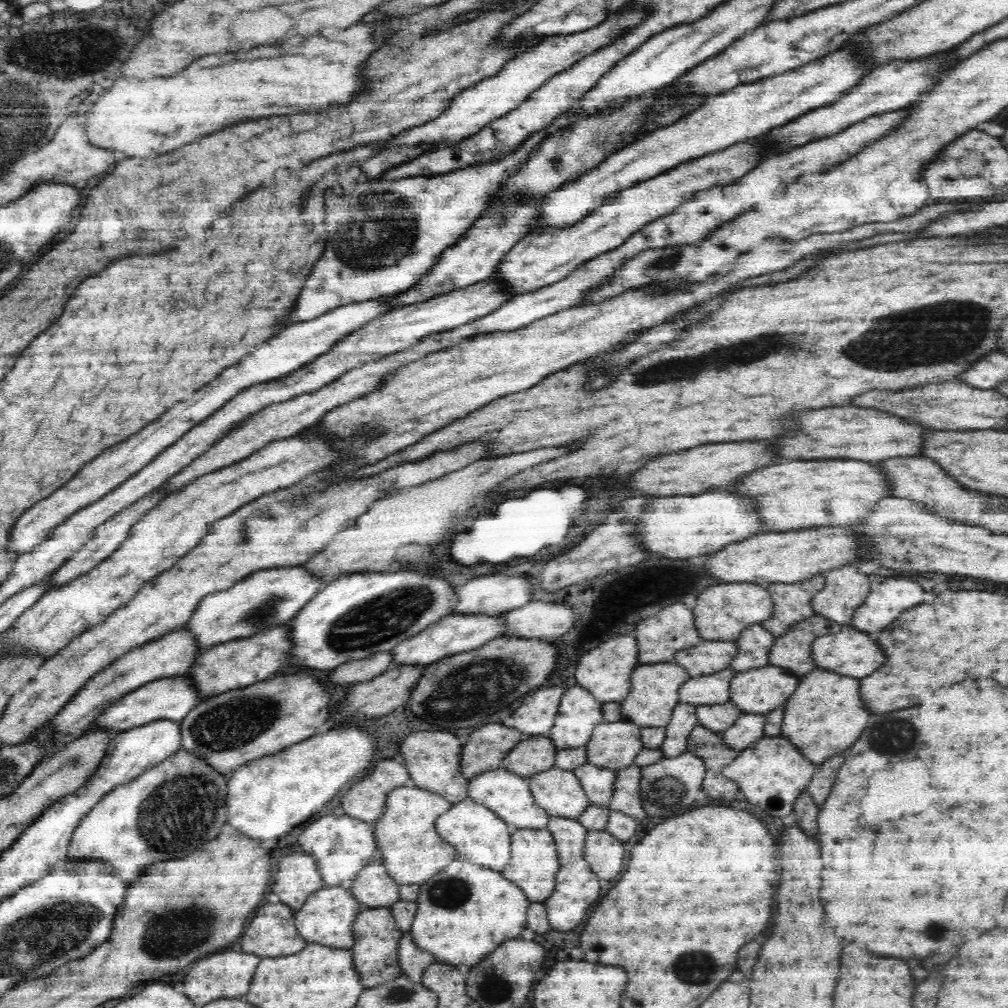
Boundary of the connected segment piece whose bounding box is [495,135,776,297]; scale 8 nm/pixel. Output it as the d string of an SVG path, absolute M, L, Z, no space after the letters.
M768 135L738 141L728 148L695 157L694 160L686 161L666 173L651 177L650 180L640 181L612 193L586 217L570 226L543 225L538 231L530 231L508 252L503 262L496 268L495 272L499 276L497 280L503 284L503 288L507 286L511 290L512 297L554 284L566 278L578 264L590 260L595 255L618 248L645 224L672 214L678 207L696 198L701 191L740 182L746 174L760 167L766 159L774 157L774 146L776 141Z

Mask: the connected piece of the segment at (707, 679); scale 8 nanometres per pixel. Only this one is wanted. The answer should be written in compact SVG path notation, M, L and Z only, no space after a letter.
M732 668L691 677L678 688L678 698L682 703L693 705L724 704L730 701L730 682L736 671Z

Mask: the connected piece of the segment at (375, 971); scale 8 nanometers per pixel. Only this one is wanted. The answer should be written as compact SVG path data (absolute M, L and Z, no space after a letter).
M371 907L358 913L351 934L354 935L354 944L350 948L354 966L366 988L374 988L374 984L383 984L383 981L394 980L402 974L398 963L398 942L403 932L397 927L390 907Z

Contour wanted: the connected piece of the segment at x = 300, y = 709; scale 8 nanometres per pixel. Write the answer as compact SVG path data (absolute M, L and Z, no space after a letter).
M310 674L270 678L197 704L179 722L180 749L198 756L218 774L231 774L252 760L273 755L275 751L330 729L341 728L330 721L330 704L332 700L326 686Z

